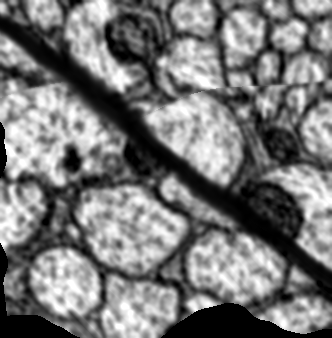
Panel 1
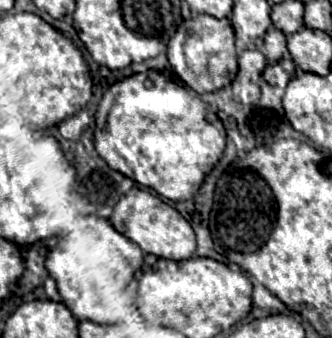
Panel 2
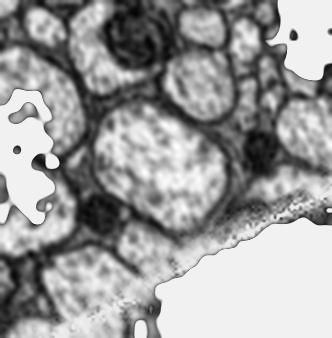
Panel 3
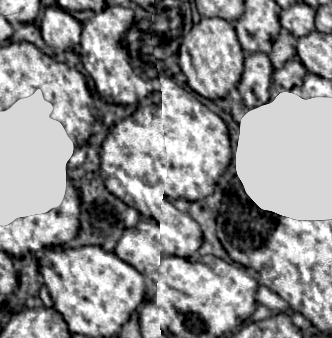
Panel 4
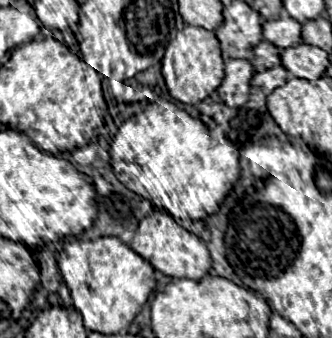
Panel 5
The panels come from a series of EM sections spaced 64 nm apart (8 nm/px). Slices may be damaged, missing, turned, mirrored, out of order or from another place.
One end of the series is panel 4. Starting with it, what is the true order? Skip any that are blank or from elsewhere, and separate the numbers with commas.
4, 5, 3, 2, 1

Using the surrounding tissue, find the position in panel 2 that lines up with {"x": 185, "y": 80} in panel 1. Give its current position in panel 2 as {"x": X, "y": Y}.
{"x": 198, "y": 62}

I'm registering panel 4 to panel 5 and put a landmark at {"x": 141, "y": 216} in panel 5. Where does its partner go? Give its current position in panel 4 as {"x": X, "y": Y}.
{"x": 124, "y": 226}

